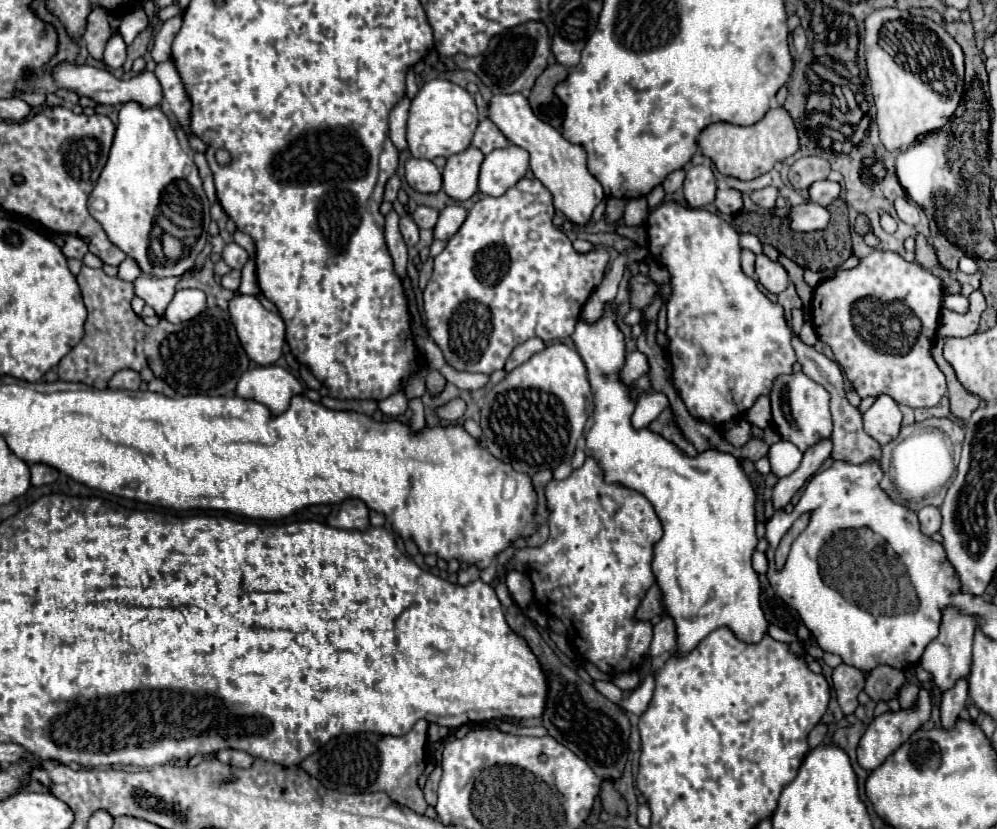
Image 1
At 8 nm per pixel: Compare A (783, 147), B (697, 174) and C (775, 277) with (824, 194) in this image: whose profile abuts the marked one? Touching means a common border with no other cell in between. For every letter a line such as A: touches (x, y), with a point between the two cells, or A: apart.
A: apart
B: apart
C: apart

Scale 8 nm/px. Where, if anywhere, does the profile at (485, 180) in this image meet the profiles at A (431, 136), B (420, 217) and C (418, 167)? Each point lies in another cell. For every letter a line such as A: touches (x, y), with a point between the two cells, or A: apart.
A: apart
B: apart
C: apart

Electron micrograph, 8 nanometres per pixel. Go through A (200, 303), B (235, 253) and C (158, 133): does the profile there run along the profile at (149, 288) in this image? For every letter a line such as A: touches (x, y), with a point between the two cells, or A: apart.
A: touches (169, 303)
B: apart
C: touches (155, 277)

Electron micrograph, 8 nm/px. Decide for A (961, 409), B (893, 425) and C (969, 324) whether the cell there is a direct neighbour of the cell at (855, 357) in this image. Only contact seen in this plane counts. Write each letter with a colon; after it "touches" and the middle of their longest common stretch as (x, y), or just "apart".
A: touches (939, 367)
B: touches (890, 397)
C: touches (939, 323)

